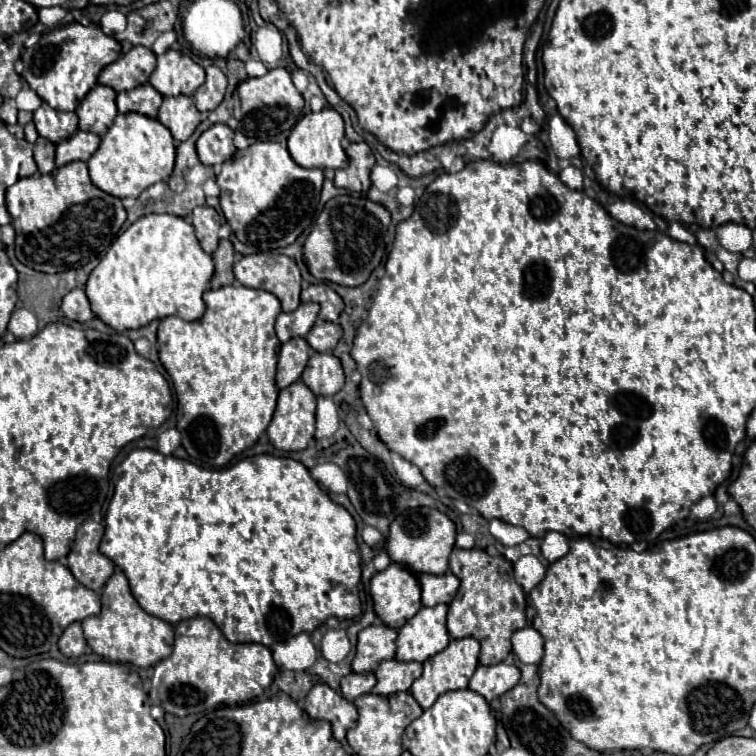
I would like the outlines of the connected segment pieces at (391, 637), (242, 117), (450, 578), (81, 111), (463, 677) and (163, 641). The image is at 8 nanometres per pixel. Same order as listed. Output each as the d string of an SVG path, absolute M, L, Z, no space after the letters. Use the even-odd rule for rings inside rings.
M371 624L359 632L357 652L353 658L355 672L375 672L379 662L391 660L395 656L397 630L385 624Z
M273 68L261 78L243 80L237 92L241 100L241 112L237 112L237 120L239 120L237 130L243 132L247 138L271 140L285 146L293 126L297 124L303 112L303 96L293 86L291 74L285 68Z
M451 572L445 574L419 574L419 584L421 584L421 600L423 606L435 606L435 604L449 604L459 588L457 576Z
M97 84L75 110L79 116L79 128L103 136L117 116L115 98L117 94L113 88Z
M461 638L461 640L451 640L449 646L441 652L437 652L435 656L431 656L429 660L423 662L423 674L421 678L417 678L411 686L411 694L413 698L419 702L419 706L423 710L431 708L433 702L437 700L437 696L449 692L449 690L459 690L459 688L467 688L475 668L479 666L479 642L475 638Z
M119 568L107 580L103 594L101 594L101 602L103 602L103 610L97 616L89 616L81 622L85 640L95 654L99 654L107 660L113 660L113 662L127 662L127 664L133 664L139 668L155 666L159 660L163 660L163 658L167 658L167 654L171 654L173 626L161 618L147 614L137 604L137 600L131 594L129 580Z

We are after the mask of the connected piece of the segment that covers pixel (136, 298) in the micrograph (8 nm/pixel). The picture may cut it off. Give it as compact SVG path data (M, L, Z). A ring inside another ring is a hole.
M147 214L133 222L107 250L99 266L91 272L85 292L91 302L91 310L107 326L123 332L147 326L153 320L167 316L179 316L183 320L199 320L205 314L203 292L209 288L213 276L213 260L201 248L193 224L175 214Z

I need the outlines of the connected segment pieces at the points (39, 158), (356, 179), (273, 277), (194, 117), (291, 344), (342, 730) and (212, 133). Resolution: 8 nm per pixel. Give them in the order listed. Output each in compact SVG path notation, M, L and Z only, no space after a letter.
M37 138L37 142L33 144L33 152L35 152L35 162L41 174L49 174L55 170L55 144L53 142L45 138Z
M365 142L349 144L345 150L349 163L347 168L335 170L335 186L365 192L371 186L371 168L375 166L375 156Z
M251 254L243 256L235 266L233 266L235 278L249 288L263 288L271 294L275 294L283 306L283 312L293 312L301 302L299 302L299 292L301 292L301 272L295 264L293 258L283 256L283 254Z
M165 96L157 120L171 130L177 142L183 142L195 132L203 118L191 96Z
M297 336L291 338L289 342L285 342L281 346L279 352L279 364L277 364L277 386L279 388L287 388L289 384L297 382L307 366L309 360L309 344L305 342L305 338Z
M315 684L305 698L305 712L311 718L327 720L333 726L333 736L343 740L347 730L357 724L357 708L327 684Z
M213 124L197 140L199 160L207 166L223 164L227 158L231 158L231 154L235 154L235 150L233 130L227 124Z

